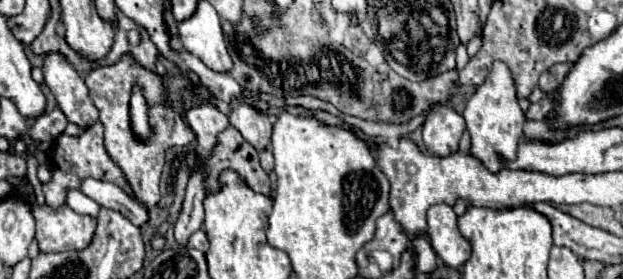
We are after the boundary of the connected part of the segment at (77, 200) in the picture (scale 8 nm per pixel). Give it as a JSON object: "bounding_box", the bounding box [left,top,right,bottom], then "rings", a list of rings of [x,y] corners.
{"bounding_box":[66,190,100,216],"rings":[[[68,190],[68,196],[66,196],[66,204],[80,212],[80,214],[88,214],[88,216],[96,216],[98,210],[100,210],[100,205],[96,204],[92,198],[84,196],[80,190]]]}

